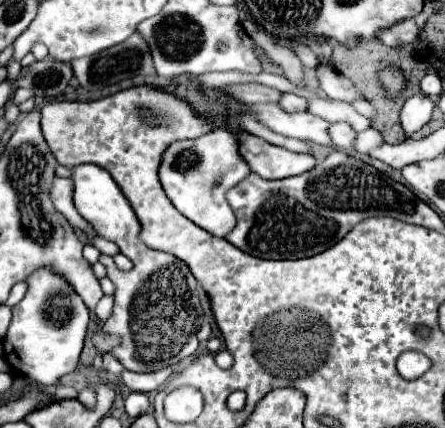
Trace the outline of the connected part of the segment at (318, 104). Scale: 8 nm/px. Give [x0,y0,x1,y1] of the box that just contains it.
[308,98,370,132]

